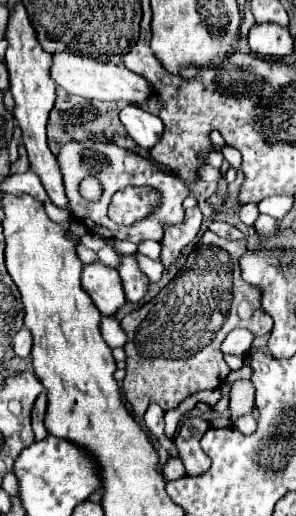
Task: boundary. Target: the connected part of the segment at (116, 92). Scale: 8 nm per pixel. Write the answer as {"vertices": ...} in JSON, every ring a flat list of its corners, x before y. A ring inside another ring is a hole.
{"vertices":[[71,52,53,54,51,78,55,80,57,86,67,90,69,94,83,96,83,98,95,98,95,100,115,100,115,102,121,100,125,104,139,104,139,102,147,100,151,94,149,82,143,76,127,70,125,66,117,66,113,62,103,64,99,60,77,56]]}

